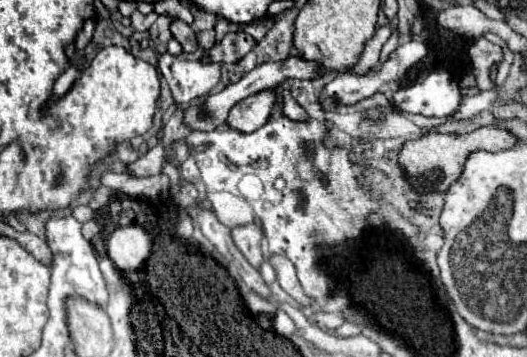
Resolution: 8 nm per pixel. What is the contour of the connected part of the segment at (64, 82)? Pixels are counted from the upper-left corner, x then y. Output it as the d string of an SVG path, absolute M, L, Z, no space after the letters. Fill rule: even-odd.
M68 69L56 83L56 95L62 95L78 77L80 77L80 69Z

